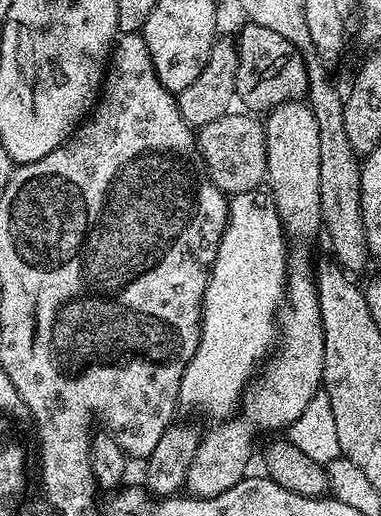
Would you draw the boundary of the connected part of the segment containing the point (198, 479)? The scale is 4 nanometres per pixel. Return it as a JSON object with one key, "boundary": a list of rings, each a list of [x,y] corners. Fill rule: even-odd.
{"boundary":[[[300,243],[296,248],[291,248],[286,276],[286,298],[278,315],[278,346],[264,360],[255,379],[248,384],[242,396],[242,412],[244,411],[245,420],[229,417],[219,425],[213,426],[216,428],[208,436],[205,434],[201,438],[200,447],[196,450],[196,456],[188,470],[186,491],[189,496],[209,499],[218,493],[226,493],[226,489],[238,485],[241,479],[249,474],[248,458],[252,455],[252,442],[255,441],[256,434],[259,431],[276,431],[279,427],[281,429],[291,427],[294,421],[298,421],[298,417],[302,417],[302,413],[306,413],[312,398],[321,394],[324,381],[324,326],[320,316],[313,267],[314,263],[308,260],[306,244]]]}

